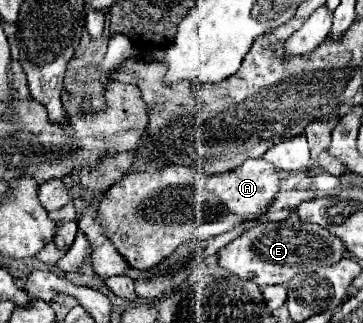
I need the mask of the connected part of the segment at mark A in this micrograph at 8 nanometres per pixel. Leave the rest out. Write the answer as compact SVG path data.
M264 158L246 160L240 168L228 170L224 174L206 174L192 166L172 164L158 172L132 172L110 186L106 192L108 196L104 196L104 200L100 202L100 212L96 220L104 224L106 236L112 240L112 244L130 268L150 270L186 242L210 240L242 226L244 222L258 222L258 218L266 212L278 192L280 178L276 174L276 168L272 168L272 164L268 164Z

